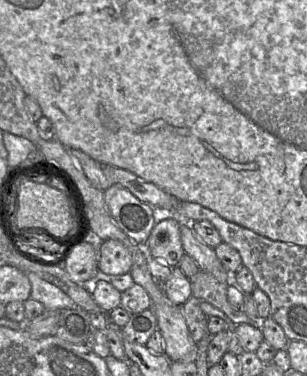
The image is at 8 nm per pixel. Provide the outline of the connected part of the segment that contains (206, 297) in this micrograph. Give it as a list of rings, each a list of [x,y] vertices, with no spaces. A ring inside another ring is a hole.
[[[200,270],[189,278],[192,296],[205,301],[224,312],[234,325],[257,324],[252,321],[242,310],[234,309],[227,299],[229,283],[222,283],[212,274]]]

